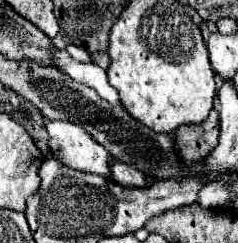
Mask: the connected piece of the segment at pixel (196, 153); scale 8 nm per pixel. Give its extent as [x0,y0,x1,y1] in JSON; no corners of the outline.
[176,110,220,162]

